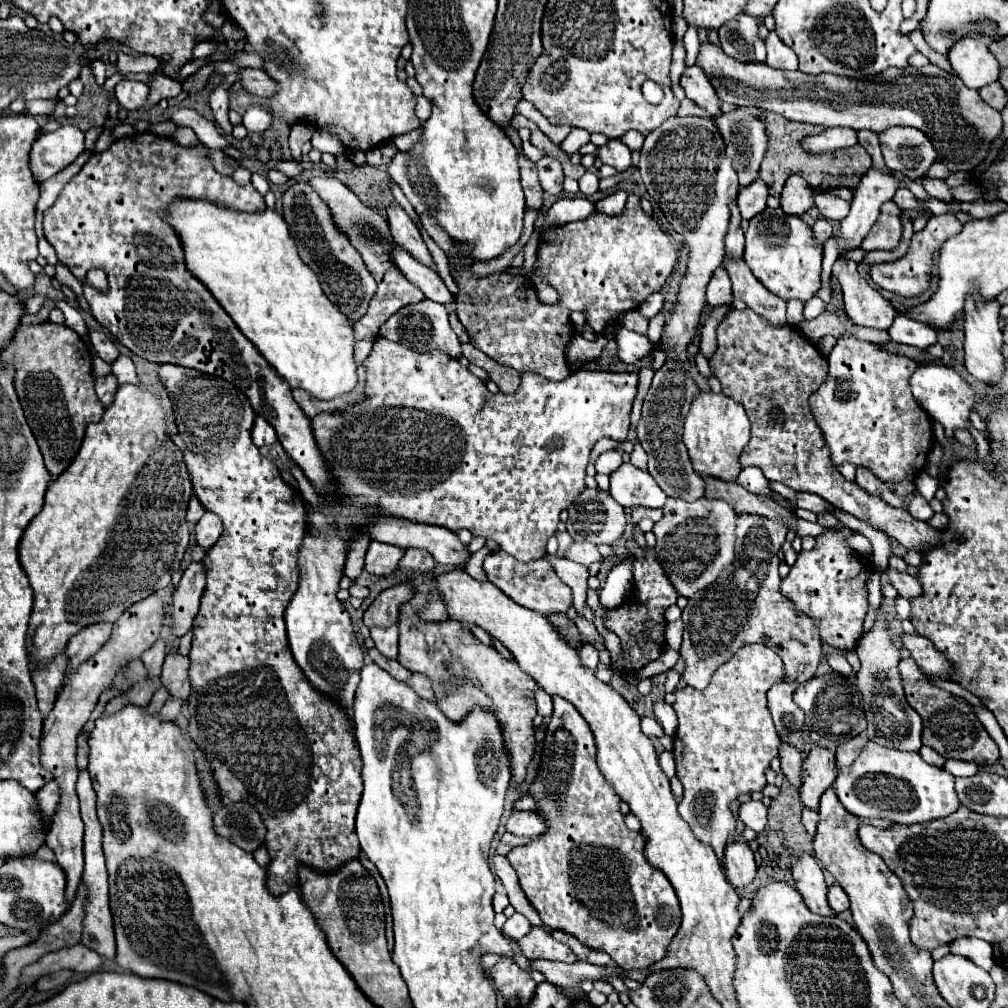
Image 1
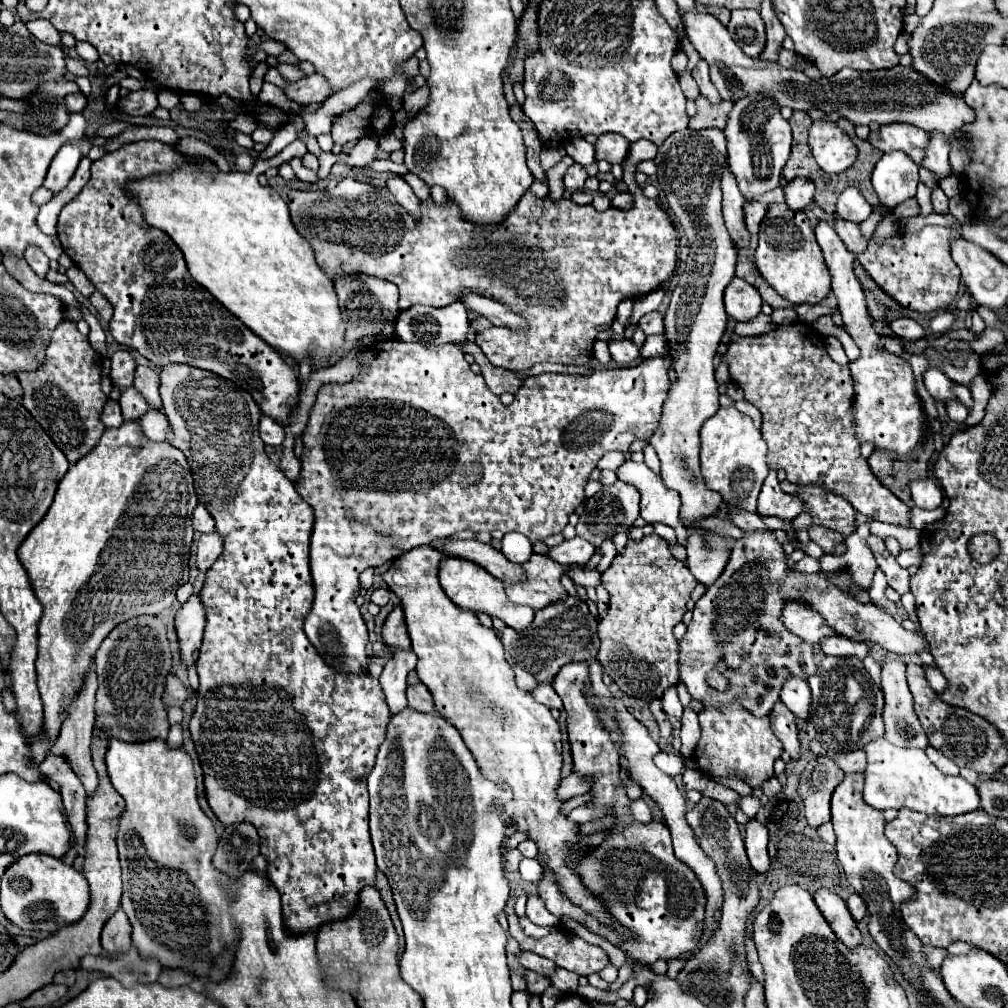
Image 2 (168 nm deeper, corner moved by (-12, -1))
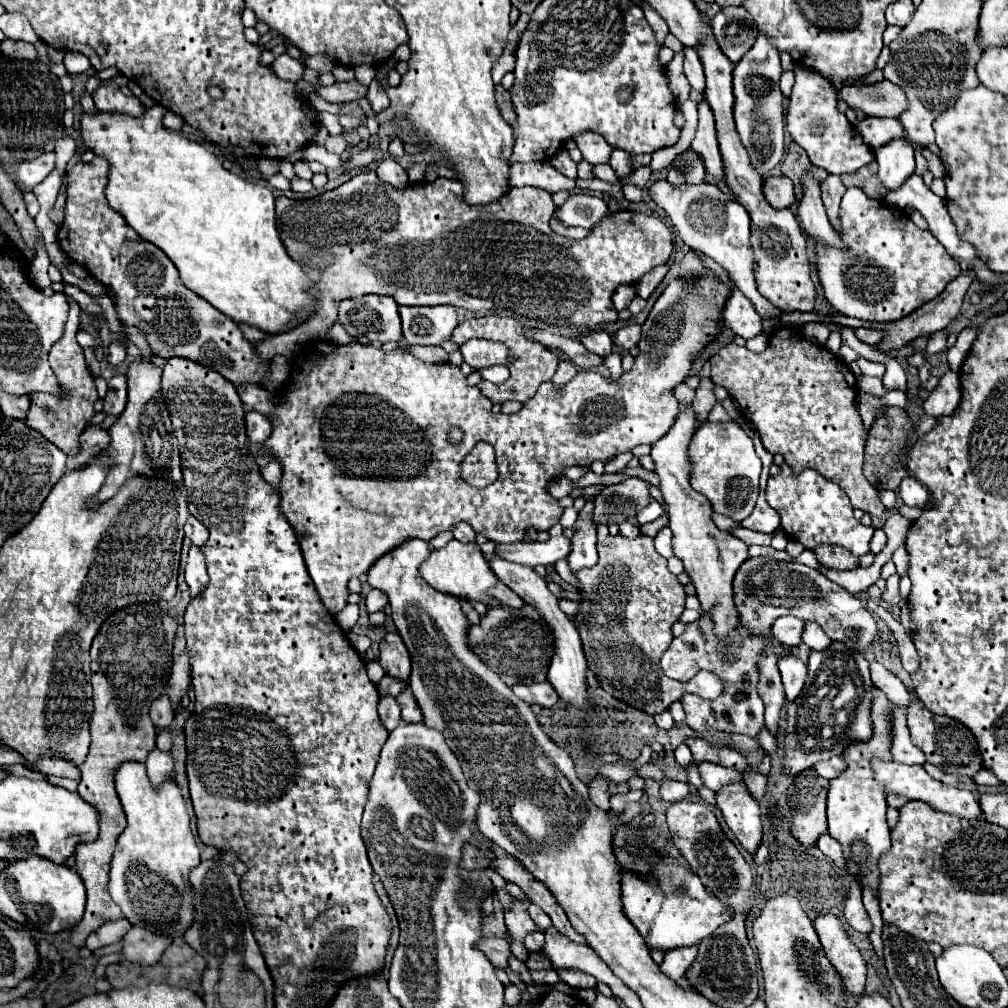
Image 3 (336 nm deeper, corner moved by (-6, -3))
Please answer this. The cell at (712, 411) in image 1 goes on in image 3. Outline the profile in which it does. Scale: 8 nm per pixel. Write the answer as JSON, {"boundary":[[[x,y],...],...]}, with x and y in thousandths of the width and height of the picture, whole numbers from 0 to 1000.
{"boundary":[[[696,420],[685,438],[685,459],[688,459],[685,465],[687,485],[696,489],[710,509],[724,513],[730,519],[746,509],[752,495],[756,459],[748,447],[746,436],[732,420]]]}

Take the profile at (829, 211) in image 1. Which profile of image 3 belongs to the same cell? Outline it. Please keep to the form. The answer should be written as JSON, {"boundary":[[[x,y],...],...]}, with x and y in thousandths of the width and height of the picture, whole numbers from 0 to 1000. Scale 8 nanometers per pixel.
{"boundary":[[[843,186],[833,201],[835,229],[831,235],[839,241],[839,249],[815,245],[804,237],[810,249],[810,267],[813,283],[821,301],[839,314],[849,314],[865,320],[891,318],[917,301],[929,297],[938,283],[952,273],[952,265],[923,229],[911,227],[903,215],[889,207],[879,205],[879,199],[859,195],[851,186]]]}

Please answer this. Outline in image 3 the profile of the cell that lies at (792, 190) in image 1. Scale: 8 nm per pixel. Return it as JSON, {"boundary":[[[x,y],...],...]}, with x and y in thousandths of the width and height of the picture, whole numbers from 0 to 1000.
{"boundary":[[[764,176],[760,178],[760,182],[756,182],[756,191],[760,195],[760,199],[768,205],[768,207],[780,207],[788,201],[788,184],[784,178],[780,176]]]}

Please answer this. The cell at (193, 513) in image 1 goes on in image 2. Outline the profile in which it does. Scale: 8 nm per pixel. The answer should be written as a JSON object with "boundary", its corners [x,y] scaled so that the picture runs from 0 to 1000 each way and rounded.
{"boundary":[[[196,501],[190,509],[190,523],[194,527],[200,527],[200,529],[208,529],[212,525],[212,517],[210,517],[210,511],[204,507],[202,501]]]}

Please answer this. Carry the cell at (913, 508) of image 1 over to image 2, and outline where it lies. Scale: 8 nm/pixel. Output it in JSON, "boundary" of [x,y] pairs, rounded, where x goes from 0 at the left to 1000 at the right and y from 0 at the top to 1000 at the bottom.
{"boundary":[[[921,473],[917,477],[905,477],[903,487],[909,503],[913,505],[929,505],[935,501],[935,487],[927,473]]]}

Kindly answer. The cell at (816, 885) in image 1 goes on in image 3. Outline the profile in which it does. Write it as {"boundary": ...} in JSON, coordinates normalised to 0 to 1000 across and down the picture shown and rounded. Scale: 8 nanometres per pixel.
{"boundary":[[[813,908],[808,914],[808,922],[815,936],[815,941],[833,971],[837,971],[839,979],[839,995],[831,995],[831,999],[847,999],[851,995],[851,987],[857,987],[859,975],[859,955],[849,941],[849,938],[839,930],[835,916],[827,908]]]}

